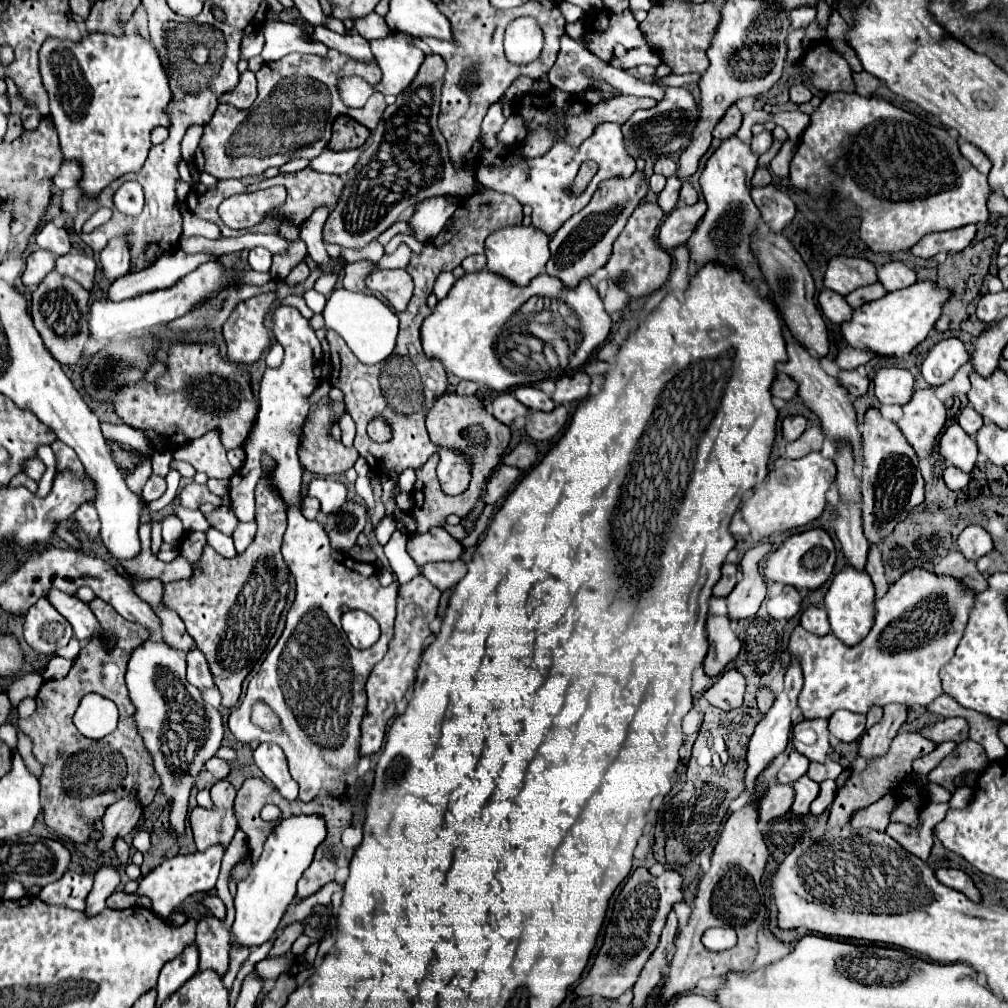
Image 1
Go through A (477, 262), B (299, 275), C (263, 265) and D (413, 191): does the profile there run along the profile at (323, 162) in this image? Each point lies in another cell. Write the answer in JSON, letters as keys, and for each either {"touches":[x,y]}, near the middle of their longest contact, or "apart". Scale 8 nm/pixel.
{"A":"apart","B":"apart","C":"apart","D":{"touches":[355,164]}}

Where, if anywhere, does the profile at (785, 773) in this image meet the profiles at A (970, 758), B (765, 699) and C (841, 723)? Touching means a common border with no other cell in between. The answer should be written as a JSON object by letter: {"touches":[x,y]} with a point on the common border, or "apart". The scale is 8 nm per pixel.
{"A":"apart","B":"apart","C":"apart"}

